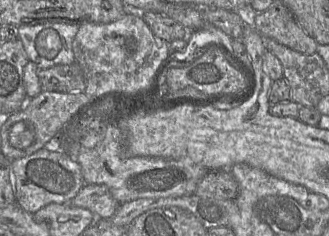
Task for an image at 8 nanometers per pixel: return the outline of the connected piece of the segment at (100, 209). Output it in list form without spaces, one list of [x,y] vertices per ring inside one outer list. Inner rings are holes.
[[[85,184],[71,204],[89,209],[97,219],[112,217],[121,205],[113,198],[107,186],[102,184]]]

